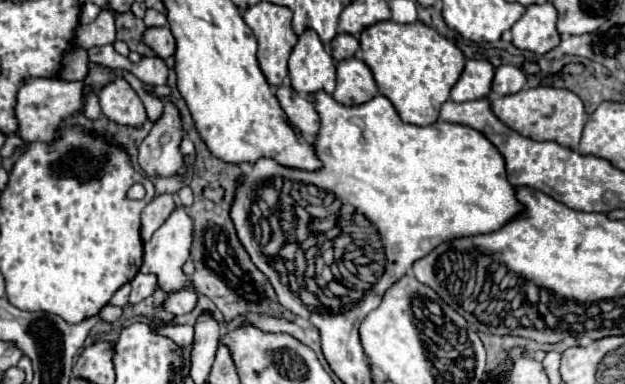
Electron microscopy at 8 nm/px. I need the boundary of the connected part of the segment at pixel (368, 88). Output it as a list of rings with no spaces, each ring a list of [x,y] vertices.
[[[349,58],[337,64],[337,88],[333,98],[343,106],[359,106],[379,94],[369,66],[359,58]]]

